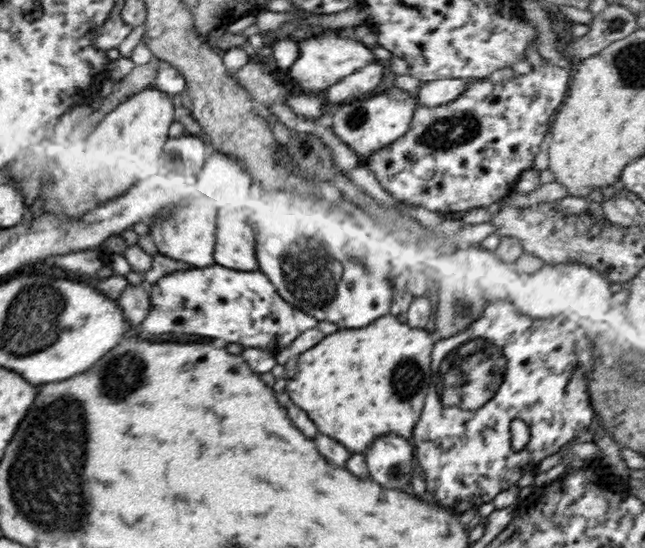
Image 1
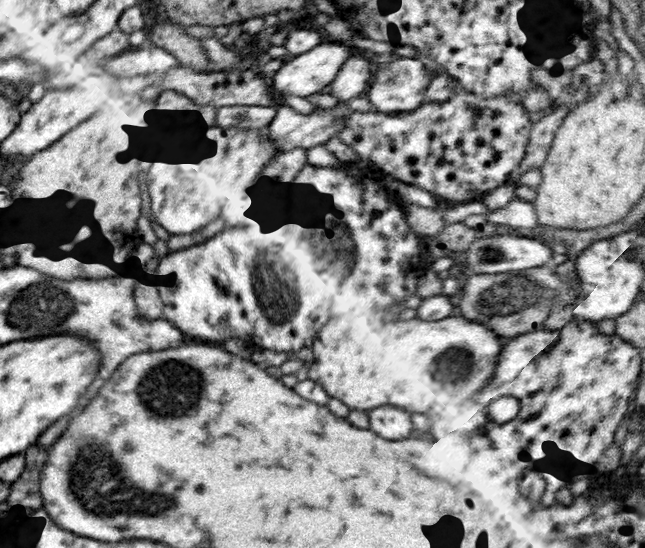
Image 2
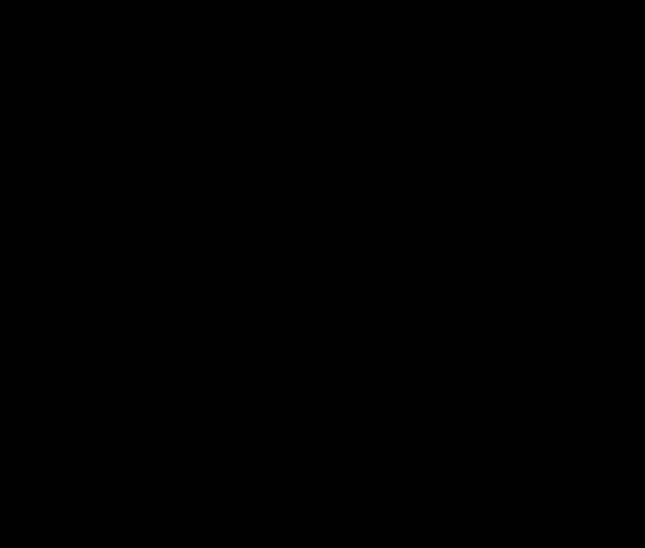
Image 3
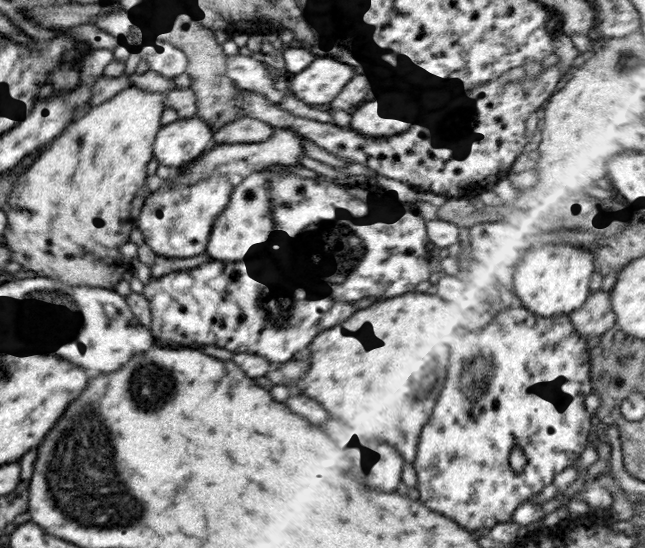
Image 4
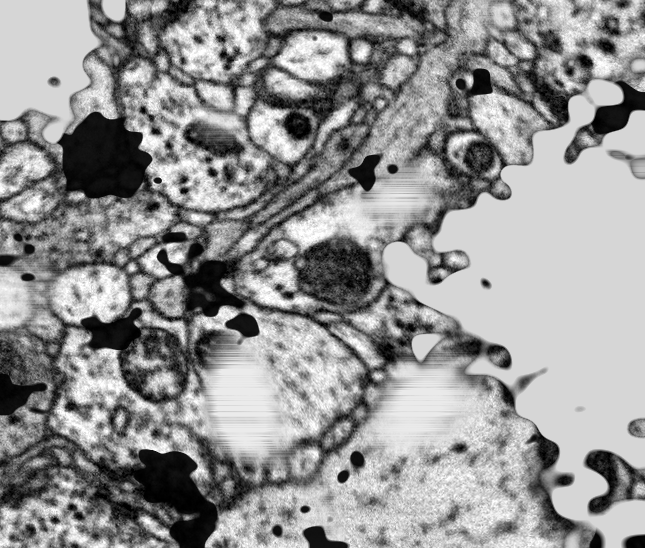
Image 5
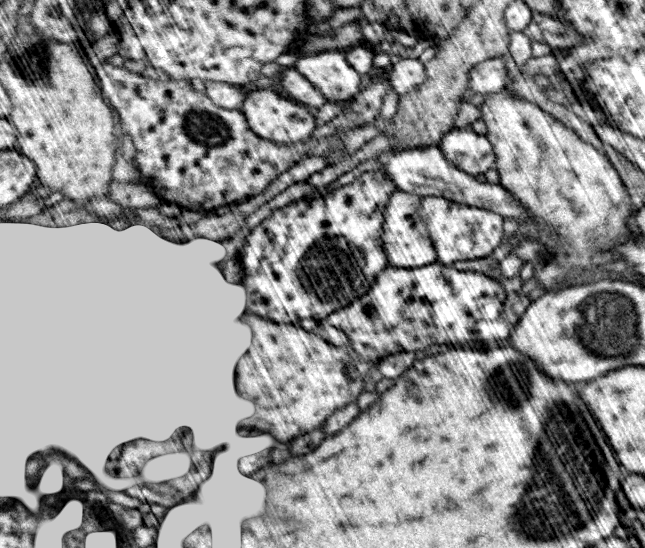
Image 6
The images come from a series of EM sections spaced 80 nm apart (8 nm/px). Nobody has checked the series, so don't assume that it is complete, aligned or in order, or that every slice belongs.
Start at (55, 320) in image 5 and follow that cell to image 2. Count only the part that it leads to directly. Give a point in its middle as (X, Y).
(639, 327)

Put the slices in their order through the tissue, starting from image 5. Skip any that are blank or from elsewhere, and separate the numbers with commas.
5, 1, 6, 4, 2

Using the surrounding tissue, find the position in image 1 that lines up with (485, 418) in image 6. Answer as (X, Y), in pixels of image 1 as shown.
(151, 414)

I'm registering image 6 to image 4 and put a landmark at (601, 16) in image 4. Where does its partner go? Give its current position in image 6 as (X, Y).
(58, 21)

